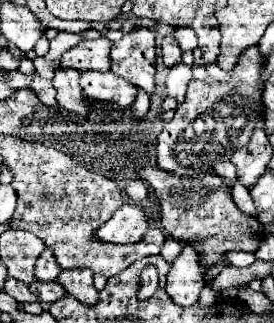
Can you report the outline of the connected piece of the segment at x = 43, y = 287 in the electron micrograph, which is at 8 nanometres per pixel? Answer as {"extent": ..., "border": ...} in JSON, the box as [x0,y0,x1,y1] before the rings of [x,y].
{"extent":[30,281,65,303],"border":[[[36,281],[30,285],[30,290],[39,297],[39,301],[45,301],[45,303],[53,303],[65,295],[65,289],[57,281]]]}

